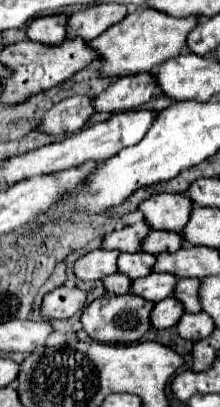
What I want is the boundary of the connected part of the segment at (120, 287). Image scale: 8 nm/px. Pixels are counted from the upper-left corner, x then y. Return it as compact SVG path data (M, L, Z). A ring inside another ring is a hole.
M117 273L117 275L109 275L109 279L103 279L107 293L113 295L125 295L131 289L131 279L125 273Z

